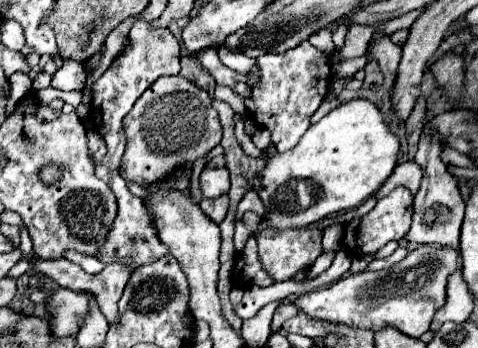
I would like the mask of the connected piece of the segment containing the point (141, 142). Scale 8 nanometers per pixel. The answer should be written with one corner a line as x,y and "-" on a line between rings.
182,75
160,77
136,101
122,121
126,151
120,161
124,181
152,185
164,181
176,169
190,167
196,159
208,155
222,141
222,125
206,89
194,85

